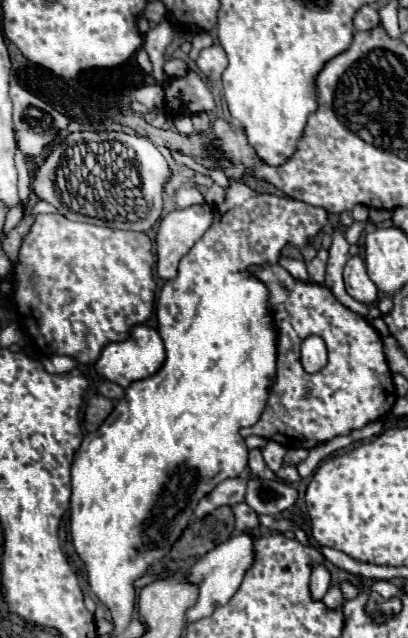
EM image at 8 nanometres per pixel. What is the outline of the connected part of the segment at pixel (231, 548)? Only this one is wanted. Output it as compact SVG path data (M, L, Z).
M244 532L240 536L232 536L230 540L226 540L224 544L218 544L212 552L208 552L208 556L202 556L188 572L188 580L192 584L198 584L200 586L200 596L198 596L198 602L194 608L190 608L186 612L186 620L188 622L196 622L204 616L210 616L214 612L214 608L226 604L234 594L236 590L240 588L242 584L242 578L244 574L252 568L254 560L256 560L256 550L254 550L254 536Z

